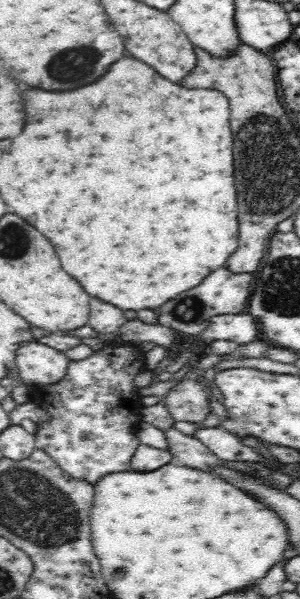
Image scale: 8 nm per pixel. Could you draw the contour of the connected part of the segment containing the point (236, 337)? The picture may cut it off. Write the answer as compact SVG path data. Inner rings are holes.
M250 313L221 314L210 319L210 326L200 339L207 343L214 340L230 340L236 345L244 345L256 340L258 334L258 320Z

